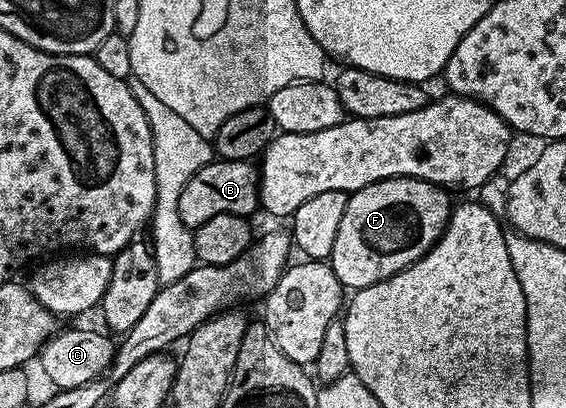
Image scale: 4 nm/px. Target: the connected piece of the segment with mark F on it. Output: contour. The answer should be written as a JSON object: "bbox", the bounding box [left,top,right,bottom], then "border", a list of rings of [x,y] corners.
{"bbox":[329,177,453,289],"border":[[[409,177],[382,179],[373,185],[365,185],[360,191],[350,192],[345,217],[341,217],[337,241],[333,241],[333,253],[329,260],[333,273],[344,288],[358,289],[380,283],[417,262],[442,237],[447,227],[453,210],[453,202],[447,195],[450,194],[435,183]]]}

